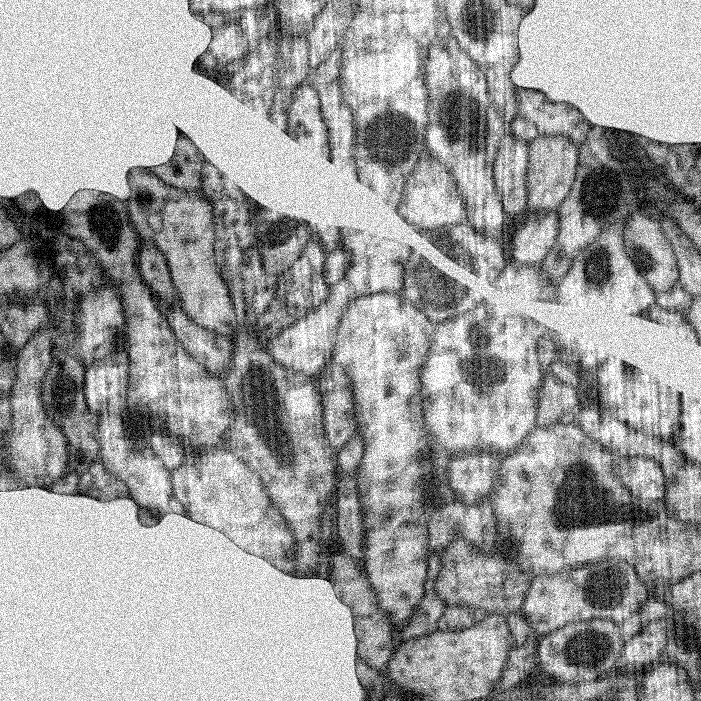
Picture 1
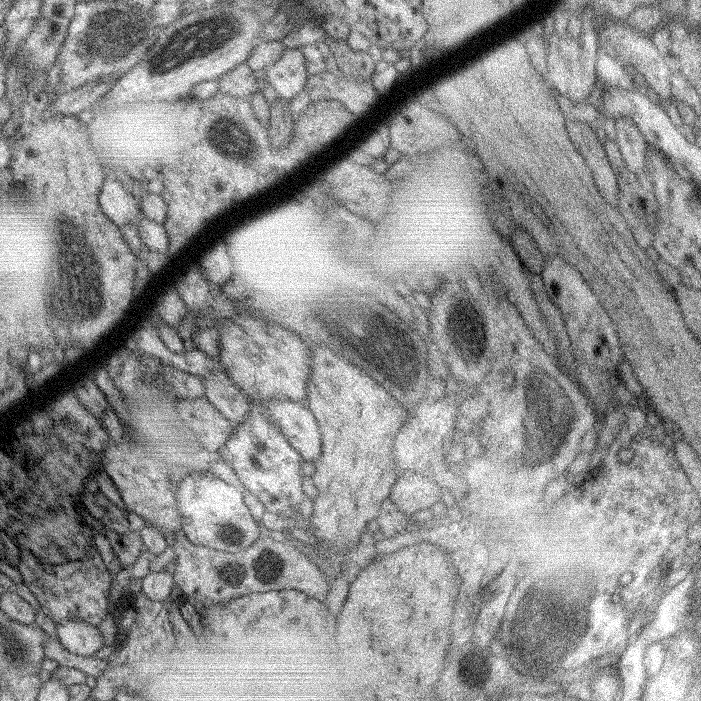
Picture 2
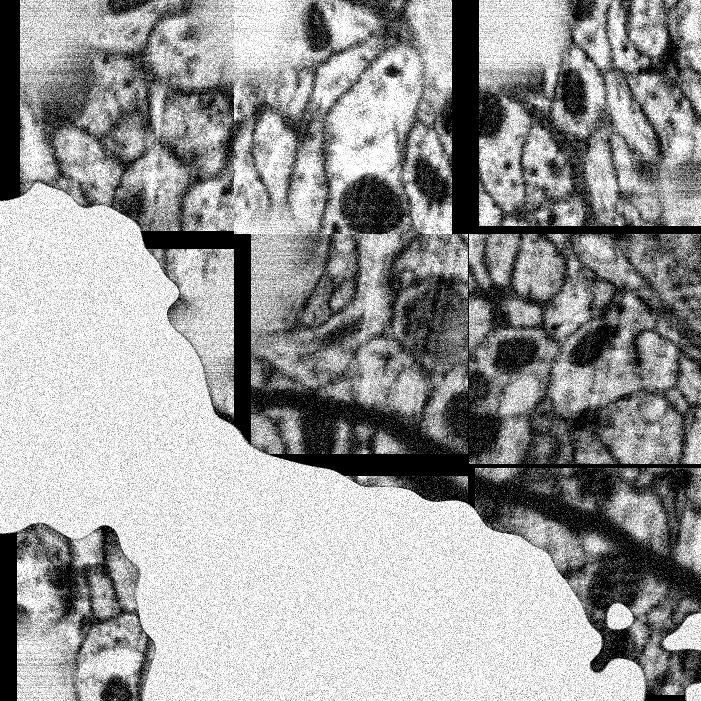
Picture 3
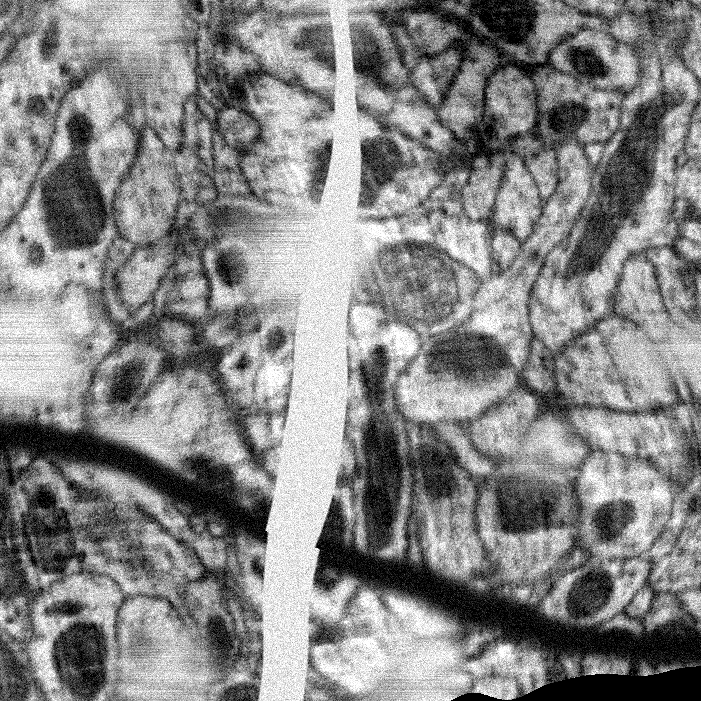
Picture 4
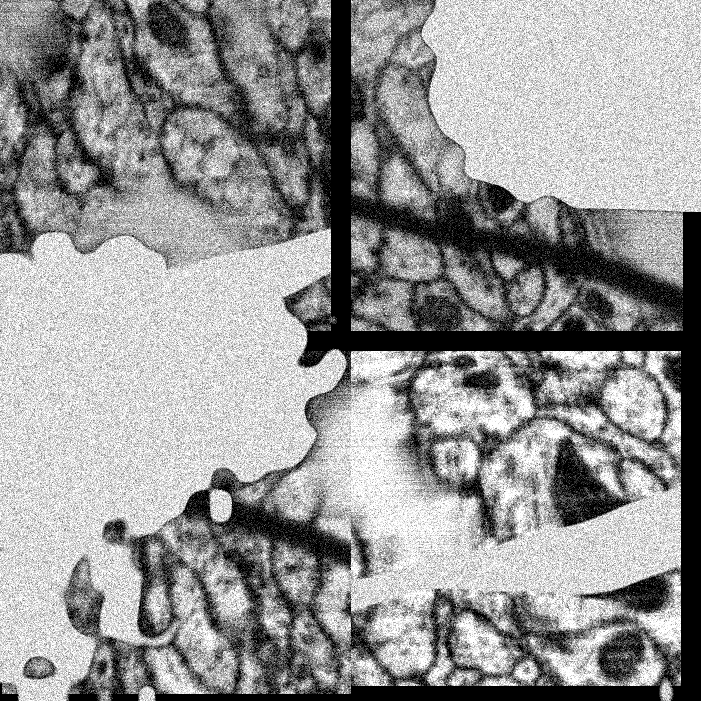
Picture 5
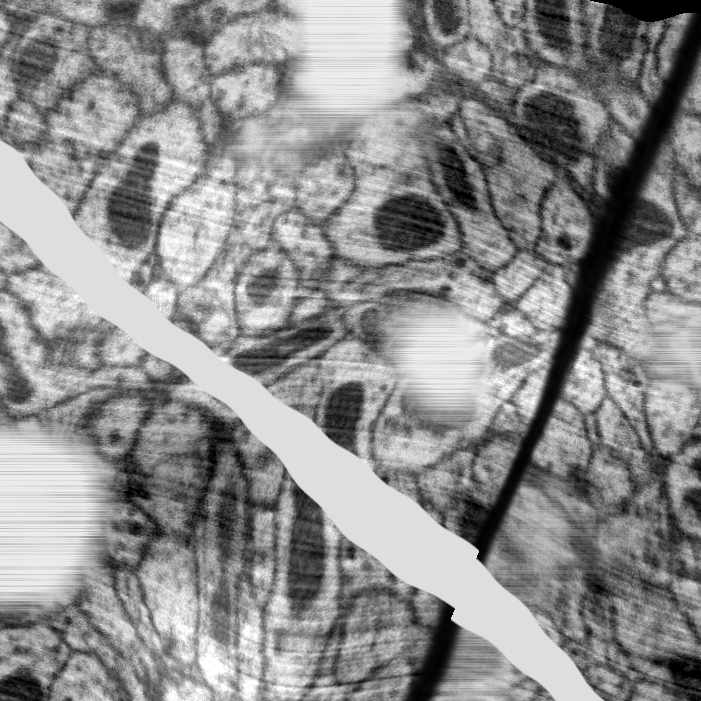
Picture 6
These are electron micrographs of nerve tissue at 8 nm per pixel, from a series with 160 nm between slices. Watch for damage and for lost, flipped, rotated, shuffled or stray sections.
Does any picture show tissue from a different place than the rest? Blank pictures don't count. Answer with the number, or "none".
2

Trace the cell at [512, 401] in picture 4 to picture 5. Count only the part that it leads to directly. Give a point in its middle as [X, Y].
[459, 461]

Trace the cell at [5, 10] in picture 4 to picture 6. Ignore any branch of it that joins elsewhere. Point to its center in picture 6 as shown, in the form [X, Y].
[52, 56]

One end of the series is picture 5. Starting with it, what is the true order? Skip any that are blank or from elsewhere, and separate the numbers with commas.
5, 1, 3, 6, 4

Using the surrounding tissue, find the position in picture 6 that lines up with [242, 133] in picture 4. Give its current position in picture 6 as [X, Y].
[329, 185]

